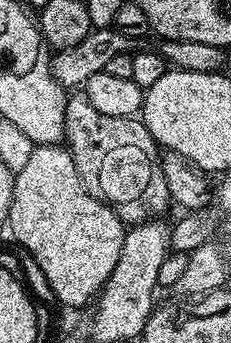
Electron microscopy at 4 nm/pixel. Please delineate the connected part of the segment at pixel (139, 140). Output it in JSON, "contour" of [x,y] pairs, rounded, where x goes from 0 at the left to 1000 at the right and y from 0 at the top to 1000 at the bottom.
{"contour":[[[325,265],[290,289],[273,397],[385,569],[476,598],[519,644],[597,650],[706,627],[688,621],[719,615],[740,569],[714,534],[693,437],[615,350],[437,335],[355,268]]]}

